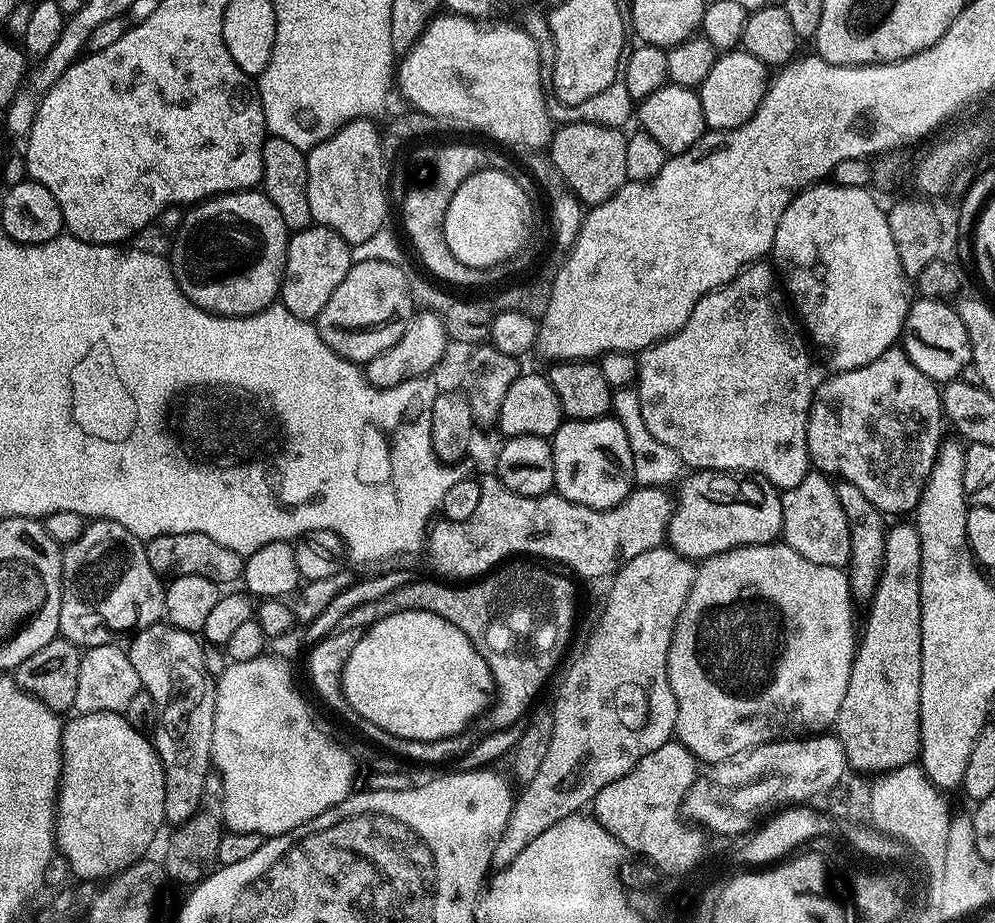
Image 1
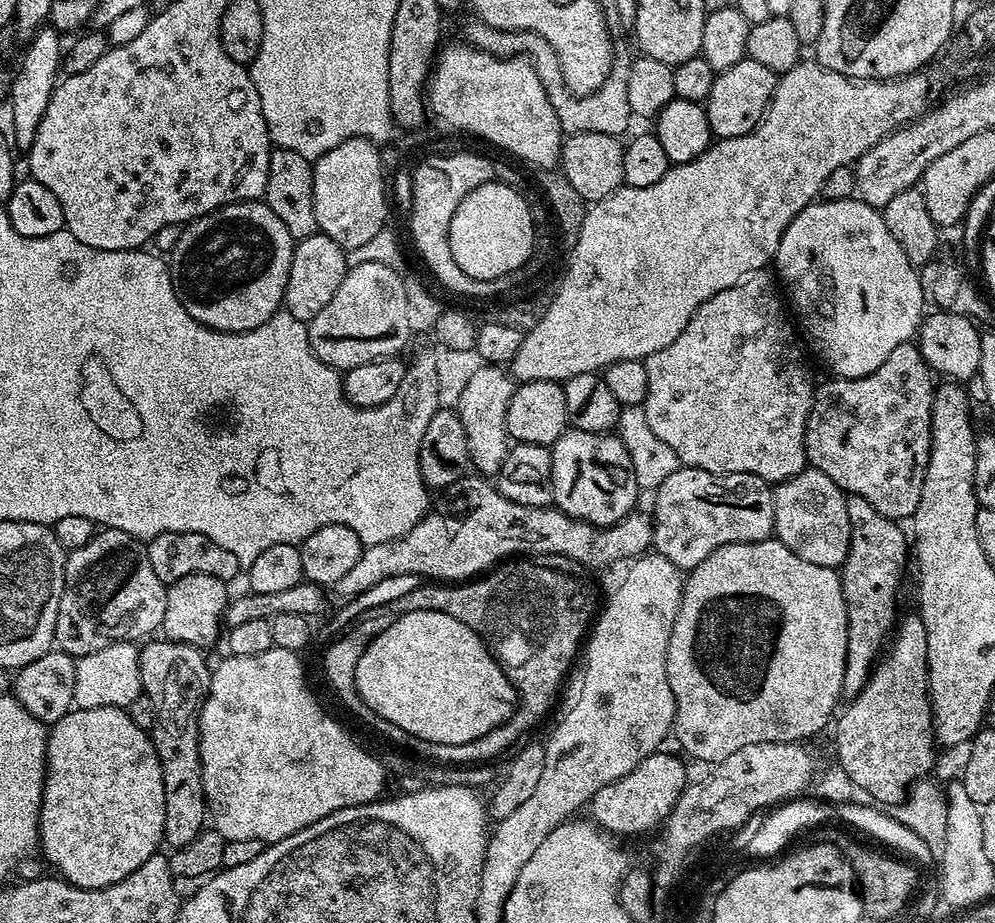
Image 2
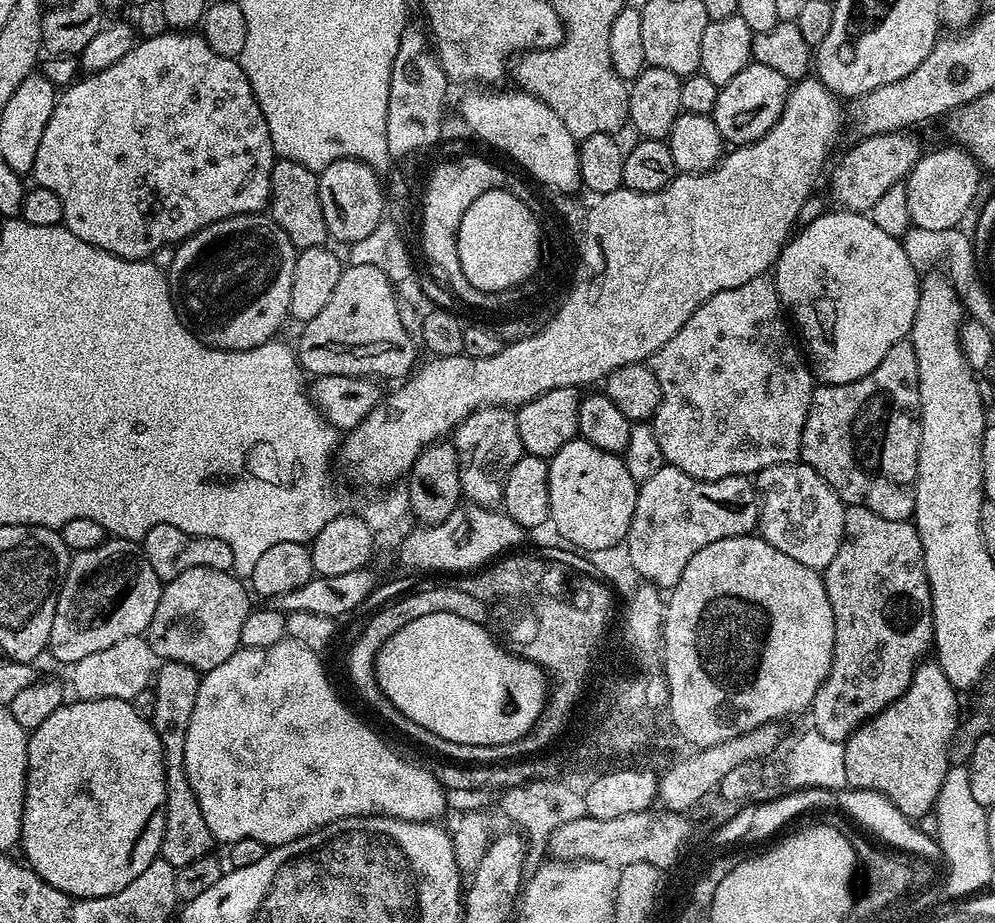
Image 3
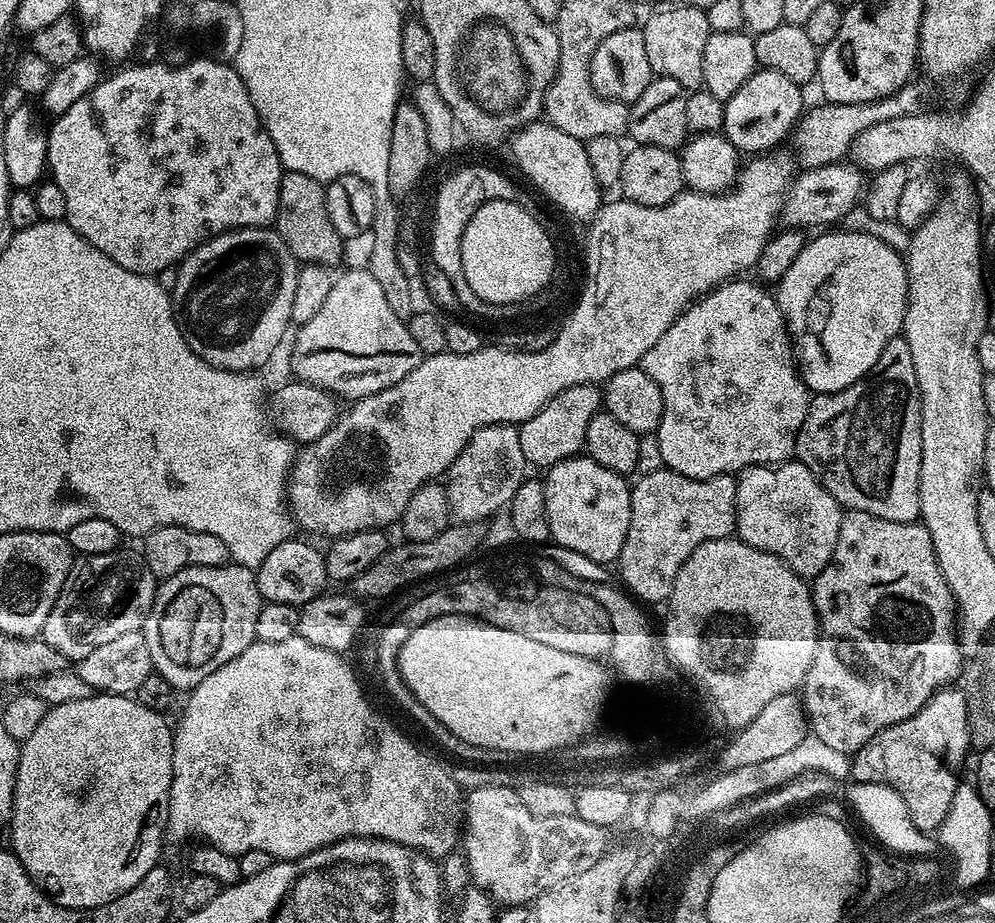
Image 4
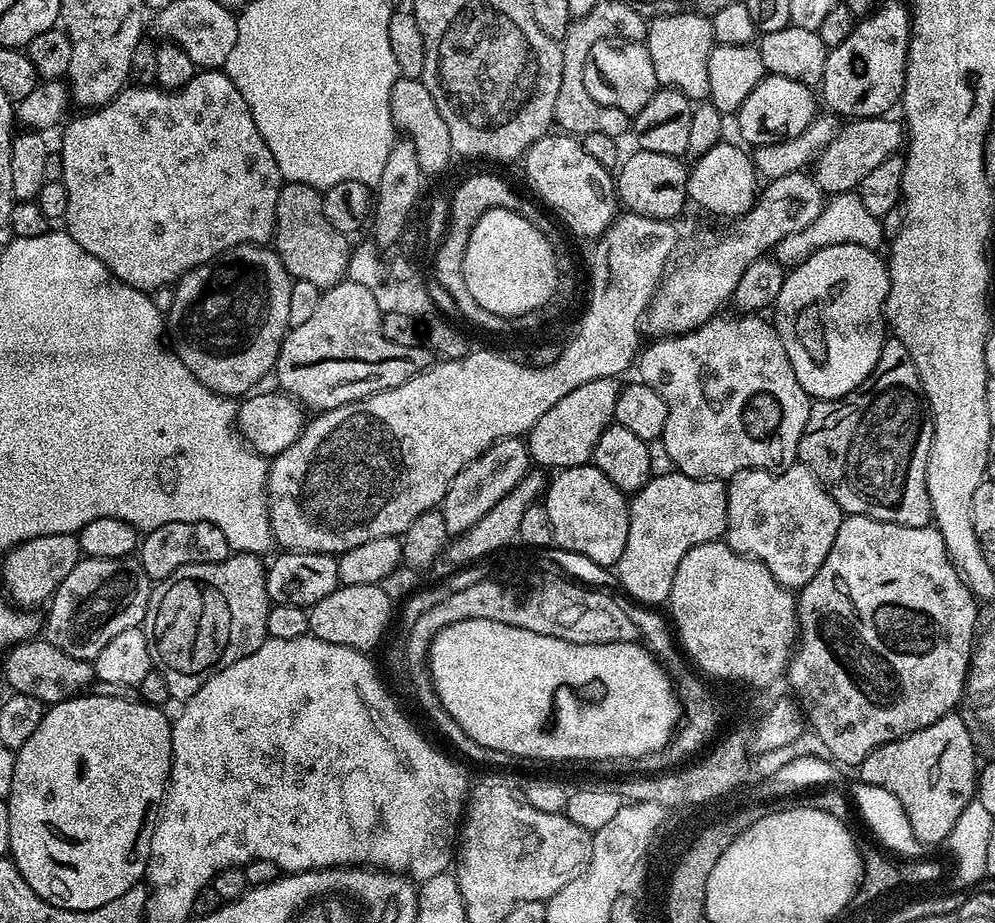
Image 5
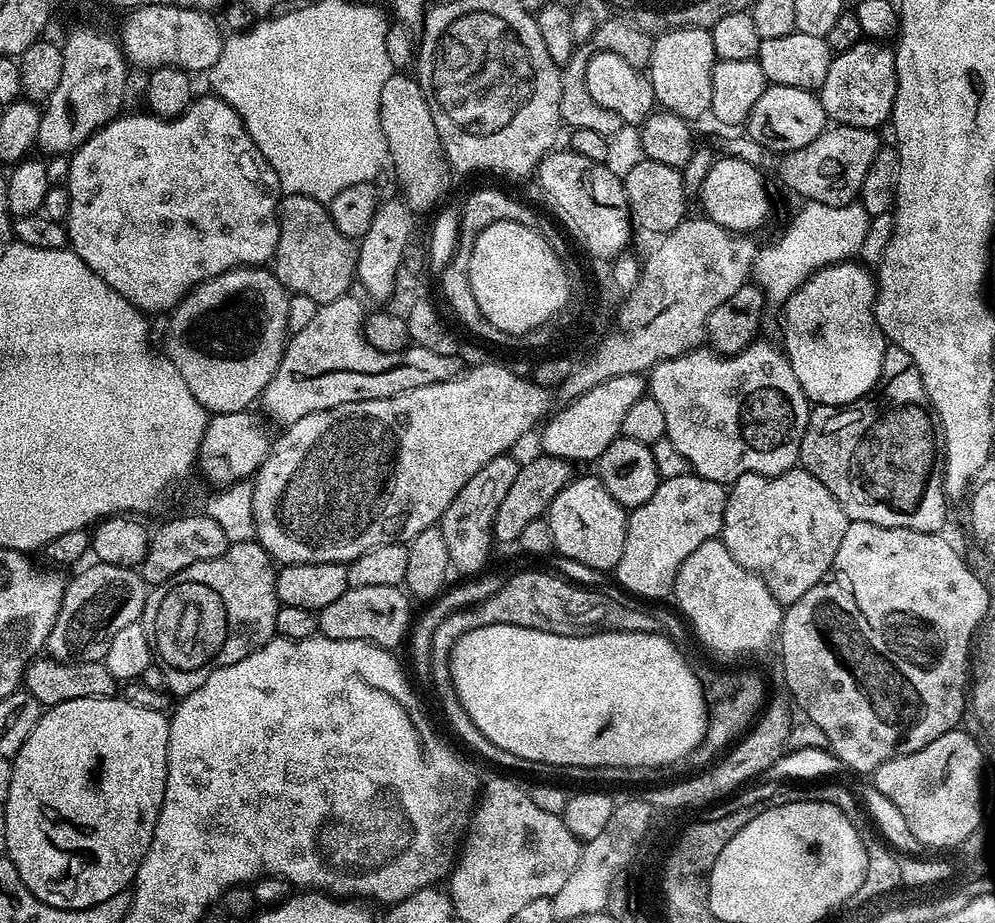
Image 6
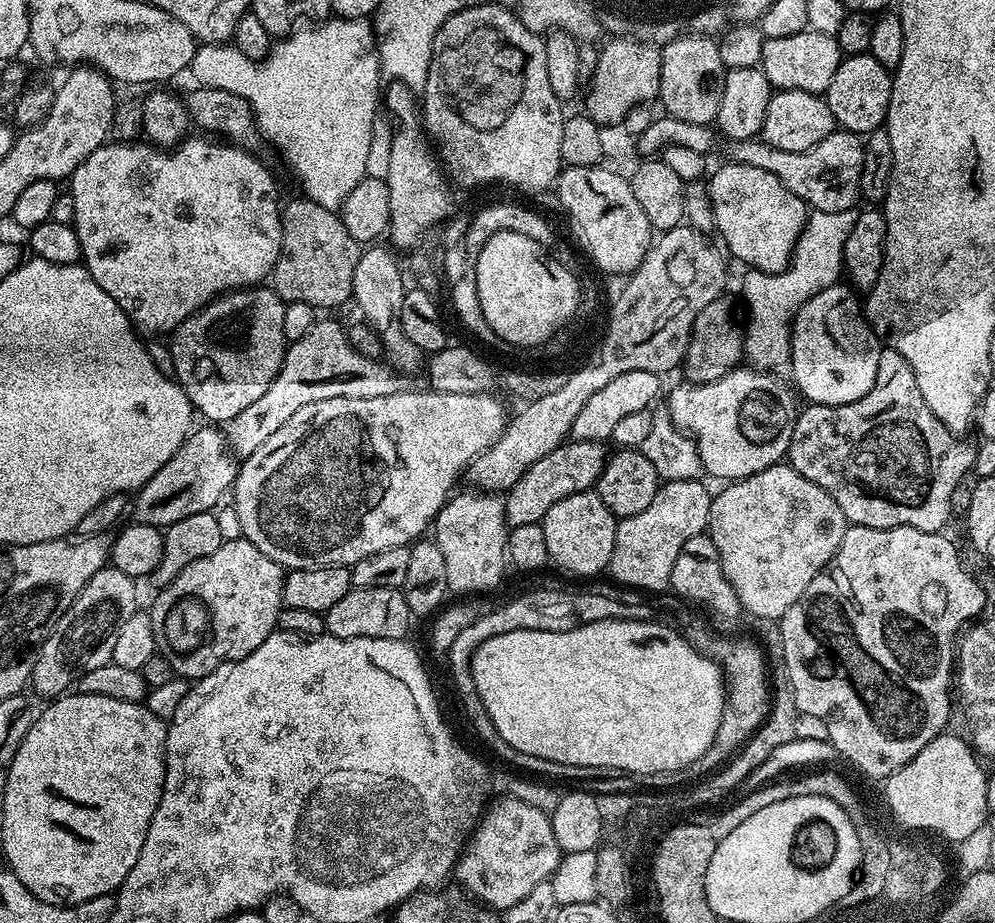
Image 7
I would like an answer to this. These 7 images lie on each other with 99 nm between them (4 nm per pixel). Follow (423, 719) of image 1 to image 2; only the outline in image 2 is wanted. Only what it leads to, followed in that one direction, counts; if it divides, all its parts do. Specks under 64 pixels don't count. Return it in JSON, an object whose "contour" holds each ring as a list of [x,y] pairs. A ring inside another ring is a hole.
{"contour":[[[414,610],[389,619],[386,630],[379,632],[366,646],[362,658],[358,658],[356,691],[359,692],[361,700],[368,705],[369,709],[375,712],[377,716],[382,717],[386,723],[392,723],[404,730],[409,736],[416,736],[428,743],[460,744],[474,742],[475,739],[482,738],[484,734],[490,734],[496,727],[502,726],[511,719],[513,712],[518,707],[516,688],[508,680],[508,675],[500,669],[500,663],[492,655],[488,645],[481,640],[477,632],[470,630],[470,626],[466,626],[462,622],[458,622],[458,618],[450,618],[450,614],[442,614],[438,610]]]}

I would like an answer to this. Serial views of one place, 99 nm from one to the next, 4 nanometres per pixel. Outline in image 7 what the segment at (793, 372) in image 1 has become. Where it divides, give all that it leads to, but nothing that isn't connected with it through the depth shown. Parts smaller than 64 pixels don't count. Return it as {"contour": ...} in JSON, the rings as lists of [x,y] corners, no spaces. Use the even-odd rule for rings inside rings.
{"contour":[[[737,366],[717,381],[708,381],[705,384],[681,382],[669,394],[666,411],[678,431],[690,436],[696,444],[707,475],[724,480],[720,482],[745,480],[747,476],[781,463],[788,455],[790,438],[794,434],[794,422],[798,415],[798,403],[796,404],[797,397],[793,389],[787,383],[784,385],[784,382],[771,372],[762,372],[751,366]]]}

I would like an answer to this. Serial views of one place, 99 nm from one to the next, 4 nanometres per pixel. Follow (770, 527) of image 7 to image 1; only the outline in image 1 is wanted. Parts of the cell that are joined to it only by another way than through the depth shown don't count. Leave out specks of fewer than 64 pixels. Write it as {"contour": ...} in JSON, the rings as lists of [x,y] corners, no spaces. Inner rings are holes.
{"contour":[[[812,470],[802,478],[802,482],[798,482],[798,486],[783,489],[780,501],[783,543],[798,550],[802,558],[810,558],[810,562],[844,568],[850,558],[850,526],[846,514],[842,514],[835,483],[825,473]]]}

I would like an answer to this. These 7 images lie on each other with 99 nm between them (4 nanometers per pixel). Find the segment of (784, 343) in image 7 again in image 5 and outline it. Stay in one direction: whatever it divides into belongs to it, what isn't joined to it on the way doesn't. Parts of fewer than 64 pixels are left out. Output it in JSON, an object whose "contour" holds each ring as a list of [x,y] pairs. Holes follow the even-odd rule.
{"contour":[[[855,191],[841,192],[825,203],[824,209],[808,226],[794,234],[786,234],[786,238],[776,244],[774,256],[784,266],[795,266],[831,244],[866,244],[876,250],[884,240],[884,230],[880,224],[881,221],[870,214],[866,206],[862,206],[862,198]]]}

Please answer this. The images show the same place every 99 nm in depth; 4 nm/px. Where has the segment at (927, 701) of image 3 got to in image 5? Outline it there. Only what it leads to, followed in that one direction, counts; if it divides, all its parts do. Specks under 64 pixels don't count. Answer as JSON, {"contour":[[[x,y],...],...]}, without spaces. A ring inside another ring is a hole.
{"contour":[[[949,714],[909,736],[873,748],[871,754],[858,766],[858,780],[862,784],[882,786],[882,790],[890,790],[890,794],[894,794],[894,798],[902,802],[902,810],[906,810],[906,818],[910,818],[910,826],[920,839],[921,845],[943,845],[967,804],[975,797],[978,771],[976,759],[978,753],[974,742],[971,741],[970,731],[964,725],[963,717],[960,714]]]}

